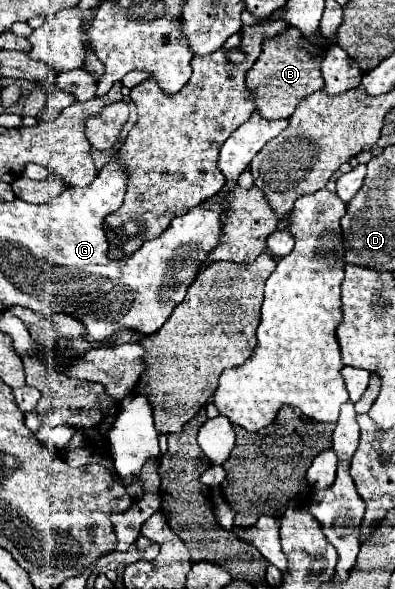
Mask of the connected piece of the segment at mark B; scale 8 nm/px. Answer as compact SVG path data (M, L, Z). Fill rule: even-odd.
M288 27L284 33L272 39L266 39L260 57L246 73L246 89L252 95L256 111L264 119L288 119L304 97L322 89L324 81L320 77L320 63L324 55L326 47L308 43L294 27Z

